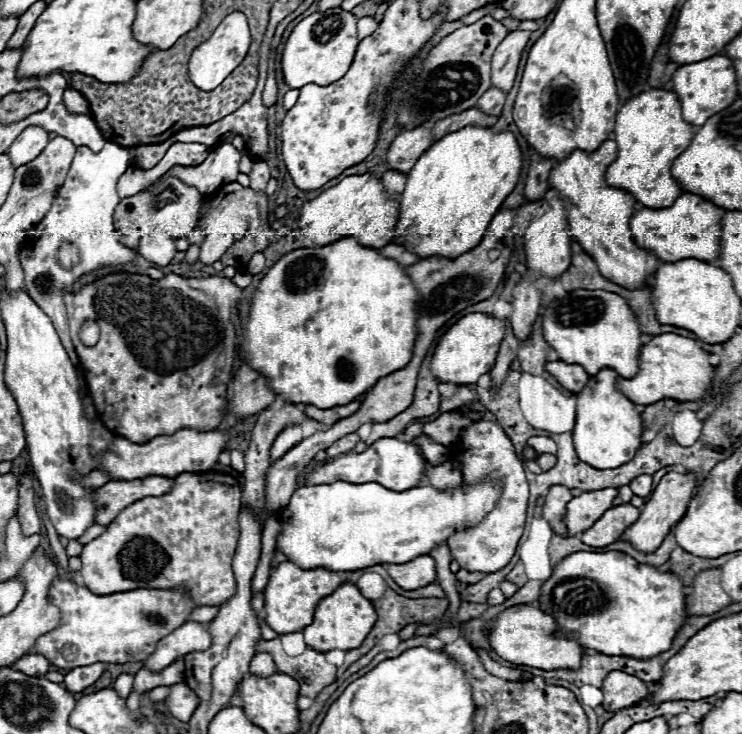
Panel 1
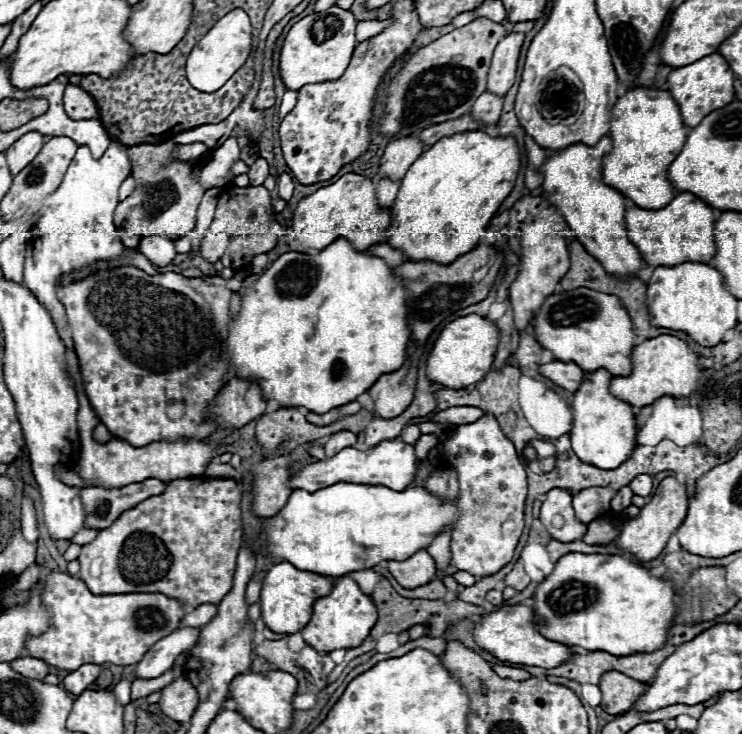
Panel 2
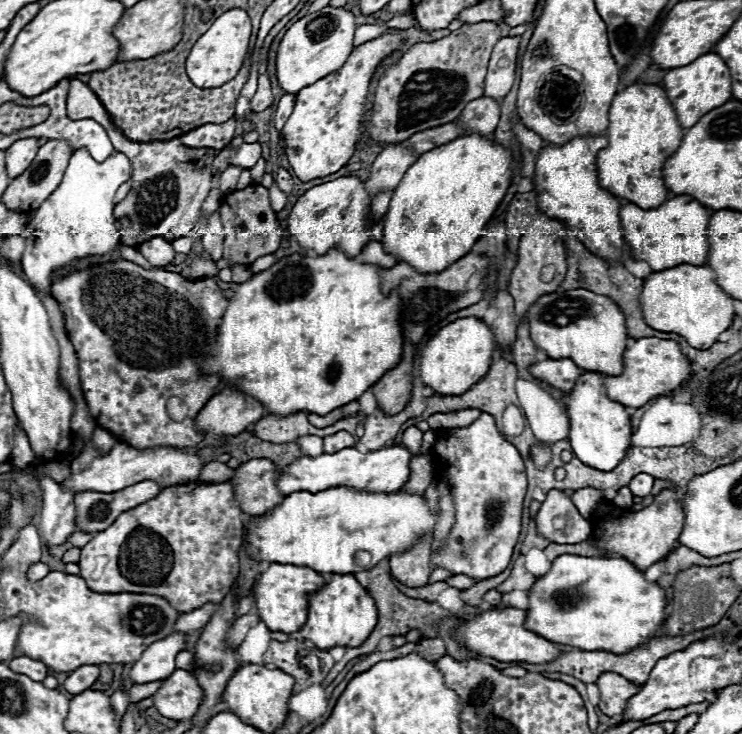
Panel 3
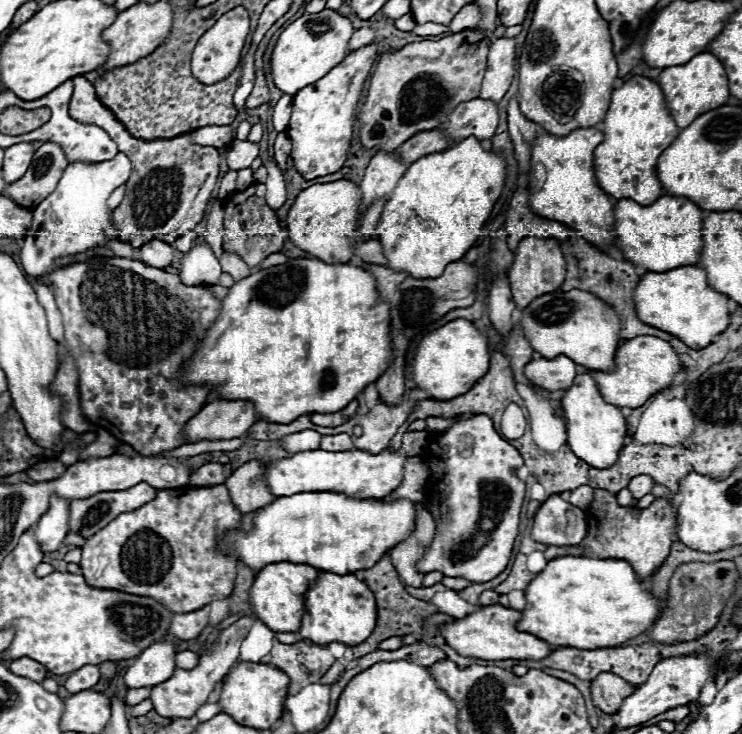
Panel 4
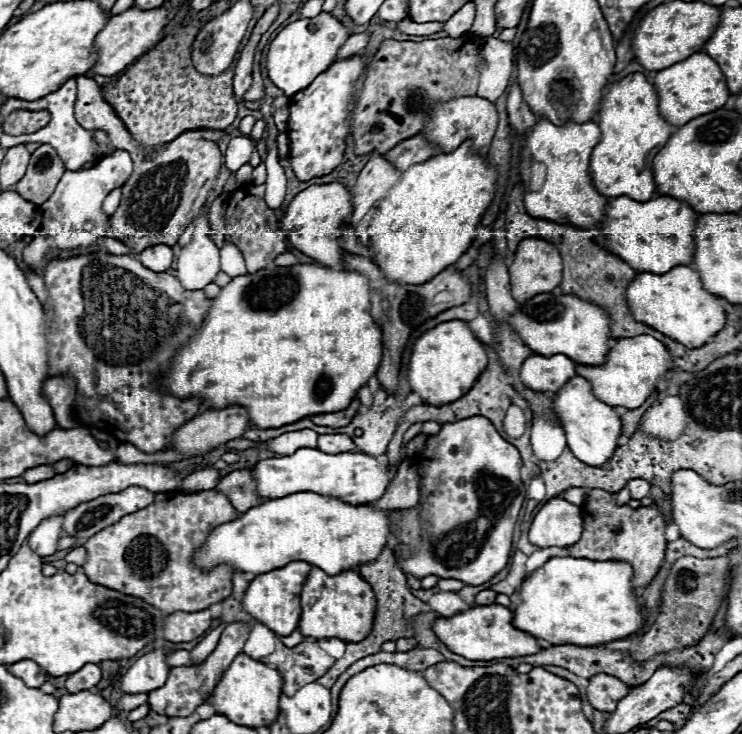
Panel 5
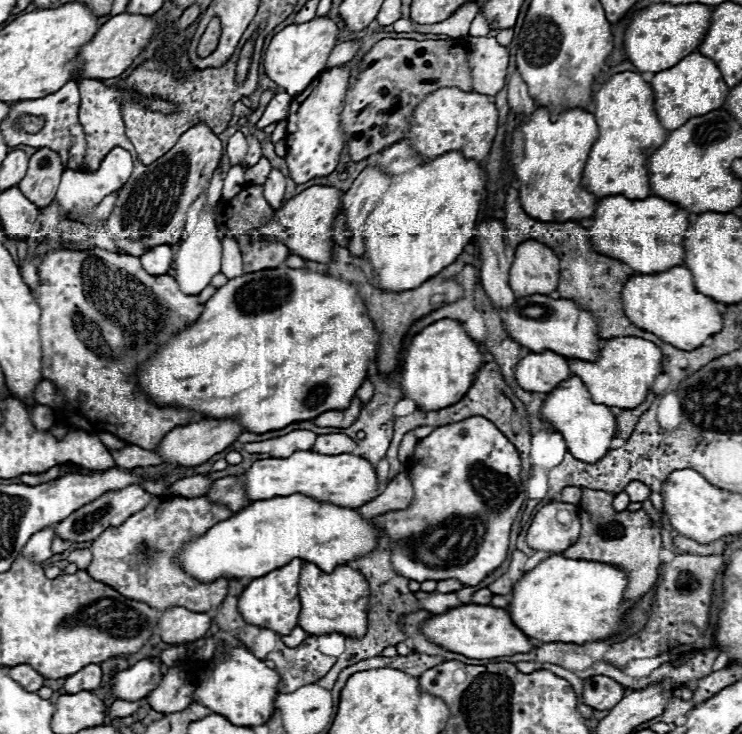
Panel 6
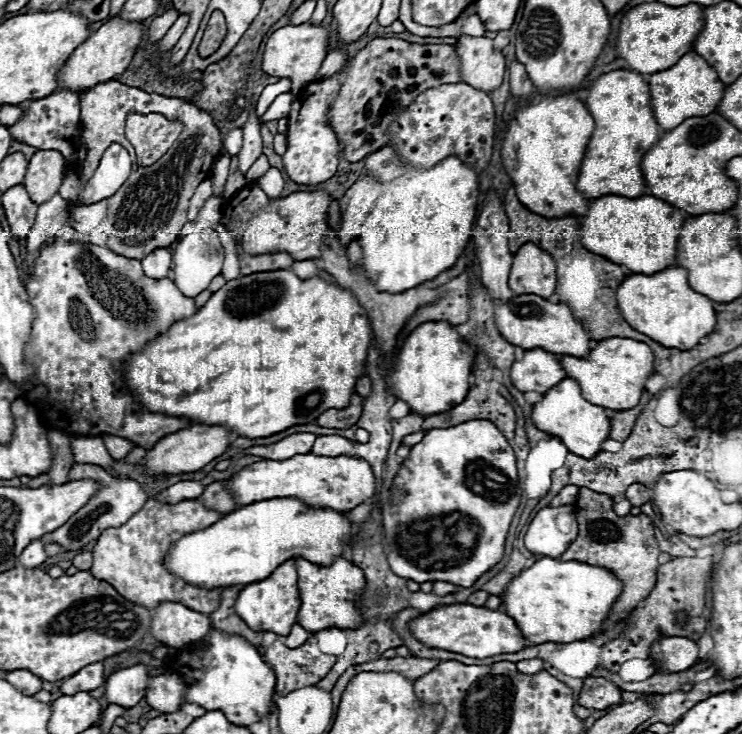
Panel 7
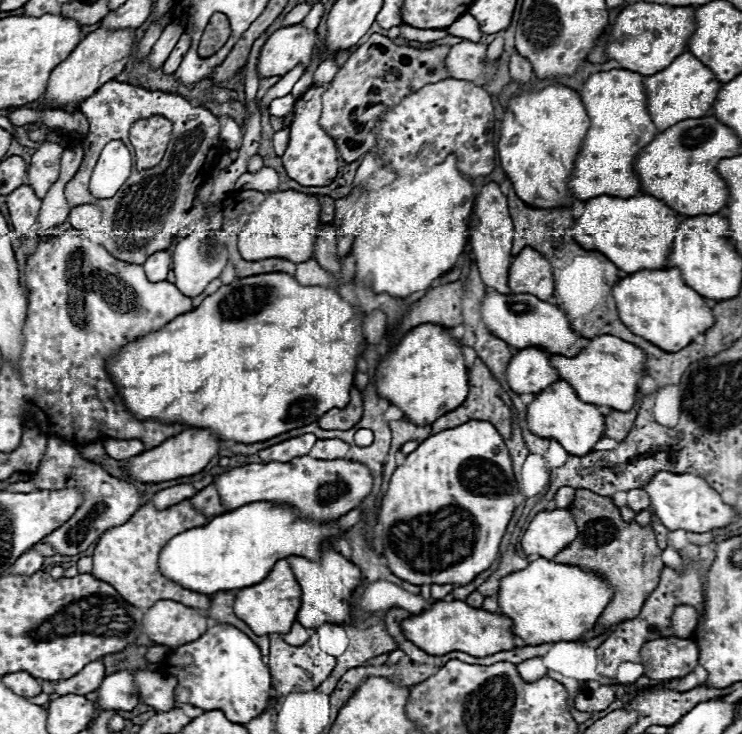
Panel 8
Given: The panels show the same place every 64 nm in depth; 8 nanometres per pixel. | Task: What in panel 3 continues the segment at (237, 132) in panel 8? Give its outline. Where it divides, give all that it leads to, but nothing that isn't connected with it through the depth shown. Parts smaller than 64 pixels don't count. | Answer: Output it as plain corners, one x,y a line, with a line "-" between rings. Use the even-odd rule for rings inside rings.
242,144
238,152
232,156
232,164
238,164
242,168
252,168
256,160
260,158
260,144

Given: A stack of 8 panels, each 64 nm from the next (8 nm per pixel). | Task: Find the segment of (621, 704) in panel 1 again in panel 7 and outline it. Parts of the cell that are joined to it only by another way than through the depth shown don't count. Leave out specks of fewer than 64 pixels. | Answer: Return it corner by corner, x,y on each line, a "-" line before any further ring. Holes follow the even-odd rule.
588,676
584,678
584,688
580,692
578,704
594,710
606,710
614,704
620,704
620,694
622,690
614,682
600,676

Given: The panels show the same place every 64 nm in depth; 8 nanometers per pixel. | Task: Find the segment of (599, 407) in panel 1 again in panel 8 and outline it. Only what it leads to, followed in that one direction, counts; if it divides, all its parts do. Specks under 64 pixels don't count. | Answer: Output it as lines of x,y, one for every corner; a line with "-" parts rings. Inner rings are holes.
560,380
552,386
548,386
546,390
536,394
536,400
532,404
528,404
528,428
542,436
542,438
550,438
550,440
558,440
568,454
574,456
586,456
592,452
592,448
598,444
598,440
602,440
604,436
604,414
598,410
598,406
594,404
586,404
578,398
578,394
574,392
574,388

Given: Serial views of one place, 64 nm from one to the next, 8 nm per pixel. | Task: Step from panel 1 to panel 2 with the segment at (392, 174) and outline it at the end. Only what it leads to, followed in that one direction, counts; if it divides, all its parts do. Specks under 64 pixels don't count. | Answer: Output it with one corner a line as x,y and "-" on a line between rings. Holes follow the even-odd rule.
382,178
376,186
376,192
378,192
378,202
382,208
390,208
396,194
400,190
400,180
390,180
390,178

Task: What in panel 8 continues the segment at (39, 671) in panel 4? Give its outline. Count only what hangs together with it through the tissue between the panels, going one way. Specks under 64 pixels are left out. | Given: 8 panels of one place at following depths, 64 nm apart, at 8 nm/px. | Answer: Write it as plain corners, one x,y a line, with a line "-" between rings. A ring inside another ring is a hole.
12,672
12,674
4,674
4,676
2,676
2,682
4,682
10,690
14,690
16,694
22,694
22,696
26,696
26,698
36,696
36,694
42,692
40,680
34,678
34,676
30,676
28,672

